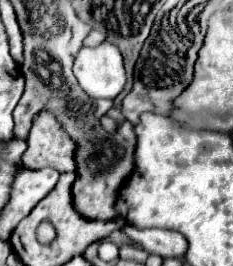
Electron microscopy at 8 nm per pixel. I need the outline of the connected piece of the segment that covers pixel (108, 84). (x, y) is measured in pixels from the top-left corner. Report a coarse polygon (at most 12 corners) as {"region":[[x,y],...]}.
{"region":[[110,42],[82,48],[74,76],[90,98],[116,98],[126,84]]}

